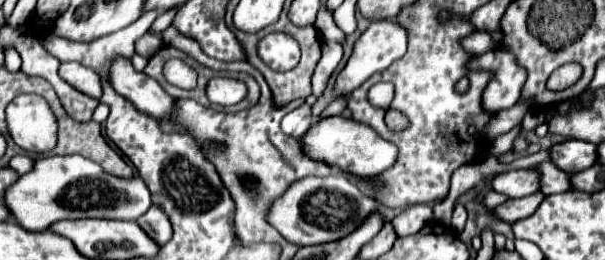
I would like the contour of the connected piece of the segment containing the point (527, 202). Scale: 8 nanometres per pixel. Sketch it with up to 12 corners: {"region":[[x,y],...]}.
{"region":[[542,194],[506,200],[492,214],[508,224],[528,218],[542,202]]}

